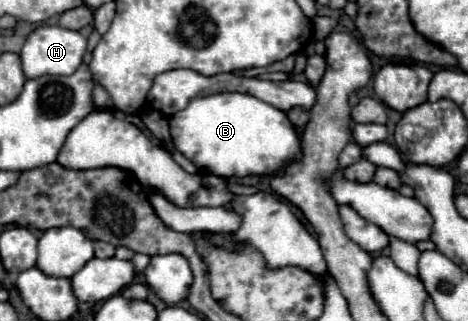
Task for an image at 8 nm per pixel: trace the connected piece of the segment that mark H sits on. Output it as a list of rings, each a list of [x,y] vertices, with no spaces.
[[[42,25],[28,35],[28,39],[22,47],[20,59],[22,59],[24,75],[28,79],[36,79],[42,75],[70,75],[70,73],[74,73],[80,67],[84,53],[86,53],[86,39],[78,31],[62,29],[58,25]]]

